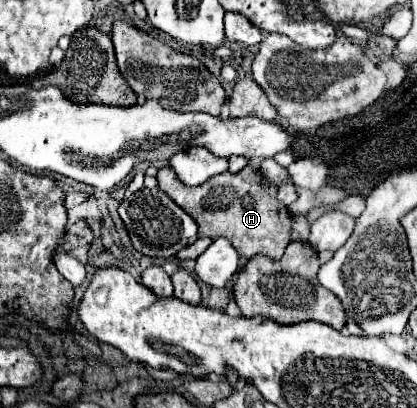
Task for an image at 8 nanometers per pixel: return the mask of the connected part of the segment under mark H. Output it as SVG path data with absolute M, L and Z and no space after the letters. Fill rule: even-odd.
M251 165L239 173L221 173L219 177L211 177L205 181L205 185L199 187L181 183L173 175L171 167L161 167L157 181L159 189L165 191L185 213L197 221L199 237L225 237L233 243L243 259L251 259L255 255L281 259L285 247L289 245L289 229L293 217L289 209L277 201L277 187Z

